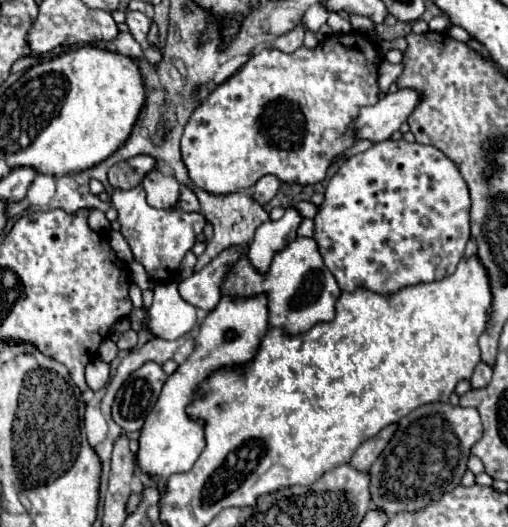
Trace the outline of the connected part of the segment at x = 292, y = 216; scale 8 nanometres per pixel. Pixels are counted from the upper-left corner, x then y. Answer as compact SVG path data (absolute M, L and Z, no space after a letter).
M287 208L281 220L269 220L257 228L255 238L249 246L249 260L259 272L265 272L269 268L271 258L277 250L283 250L289 242L295 240L295 230L299 222L299 212L295 208Z

